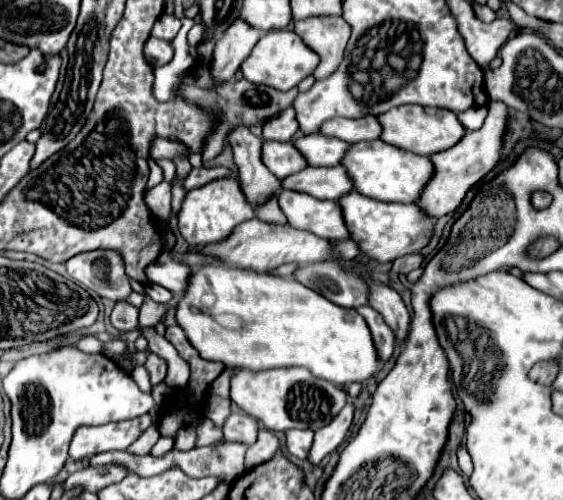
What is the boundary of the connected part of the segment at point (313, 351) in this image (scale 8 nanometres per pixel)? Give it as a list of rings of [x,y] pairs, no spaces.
[[[225,264],[199,266],[189,276],[187,290],[175,308],[175,318],[199,356],[211,362],[221,362],[227,368],[265,370],[305,366],[311,370],[311,374],[333,382],[335,386],[365,382],[379,370],[379,358],[375,358],[375,346],[371,346],[371,332],[361,314],[357,314],[353,308],[335,306],[319,292],[293,278],[275,276],[271,272],[243,270]]]

